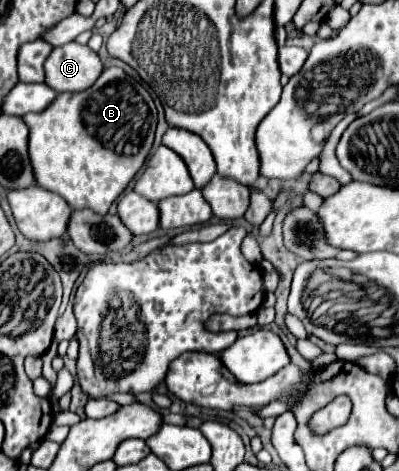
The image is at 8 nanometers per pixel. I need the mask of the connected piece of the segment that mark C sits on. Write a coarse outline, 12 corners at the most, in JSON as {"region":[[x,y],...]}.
{"region":[[75,41],[45,59],[57,93],[87,89],[101,75],[95,51]]}

